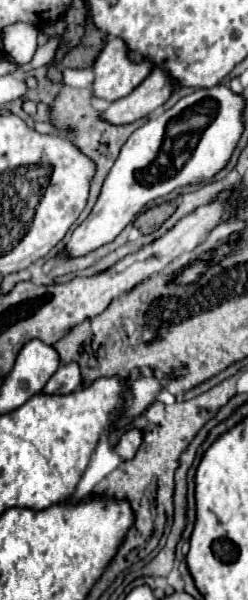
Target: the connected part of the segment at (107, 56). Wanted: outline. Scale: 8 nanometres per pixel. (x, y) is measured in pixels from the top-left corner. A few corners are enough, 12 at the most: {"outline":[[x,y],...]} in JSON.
{"outline":[[108,38],[94,62],[96,98],[120,100],[152,72],[122,38]]}

